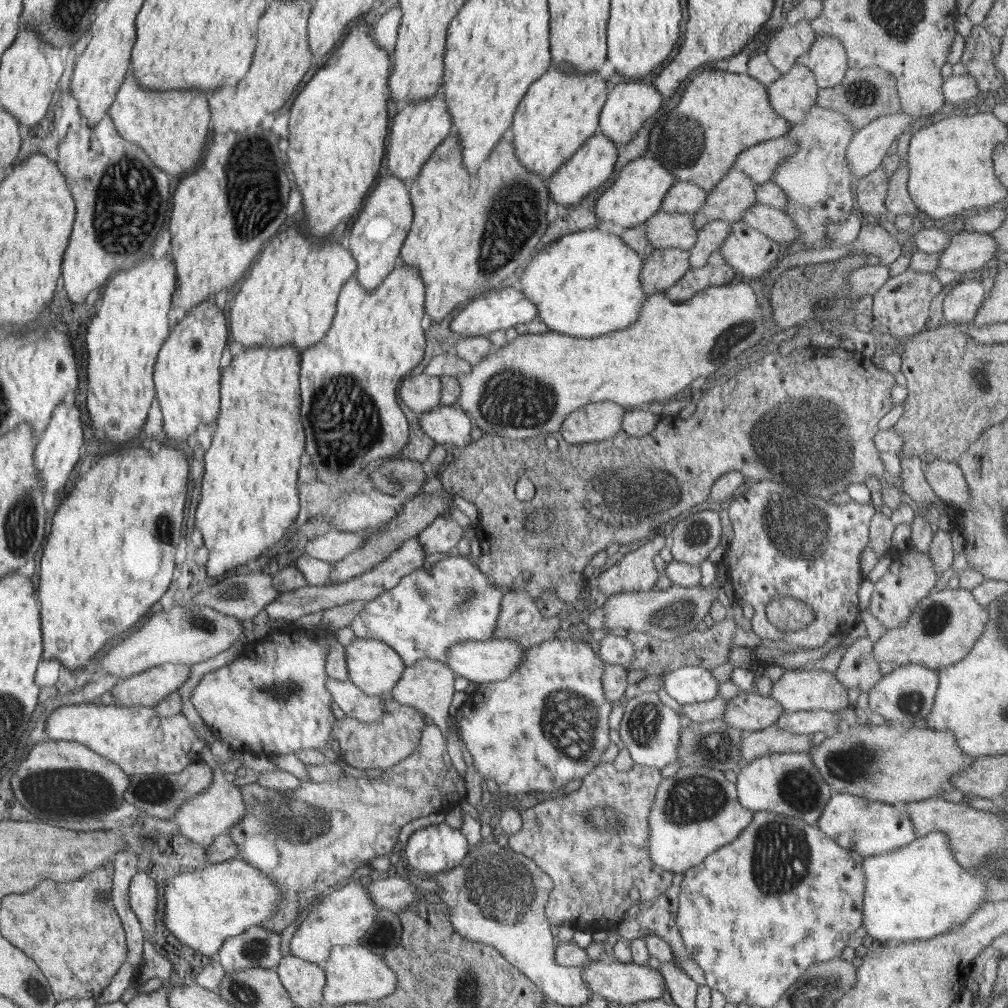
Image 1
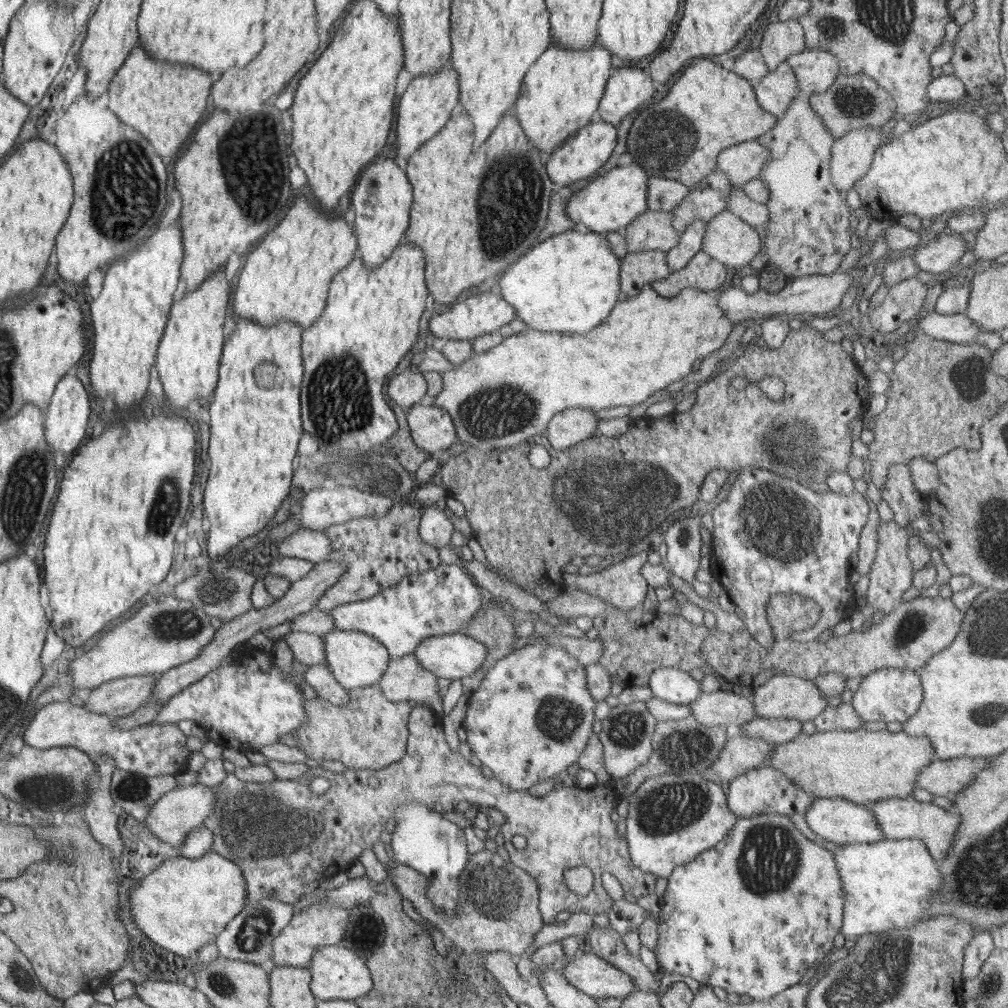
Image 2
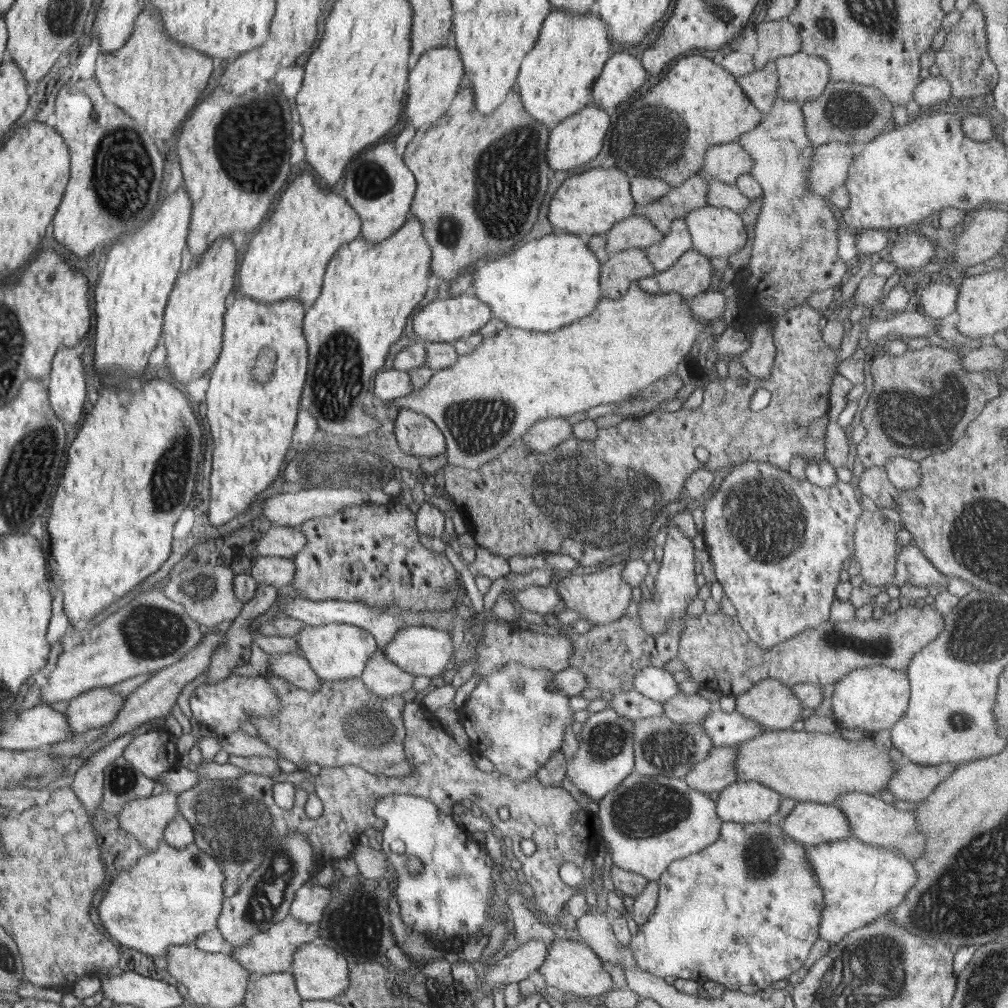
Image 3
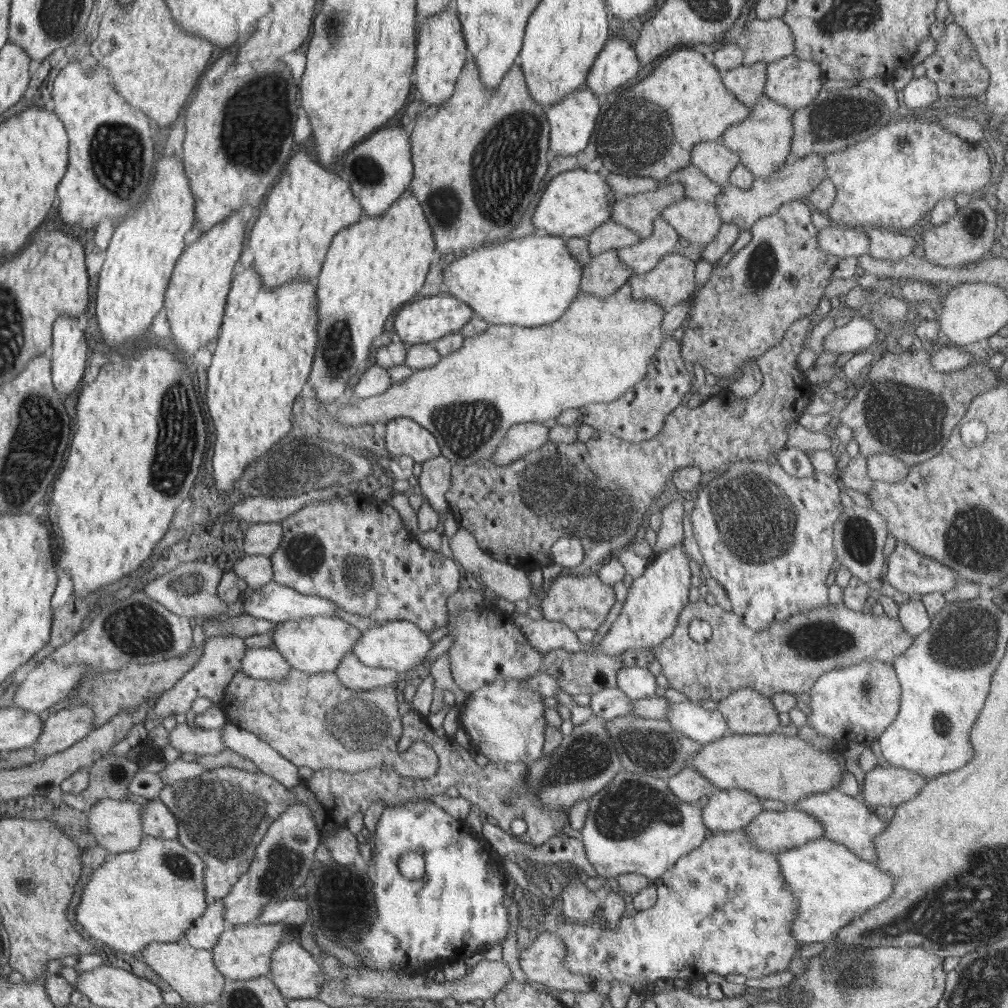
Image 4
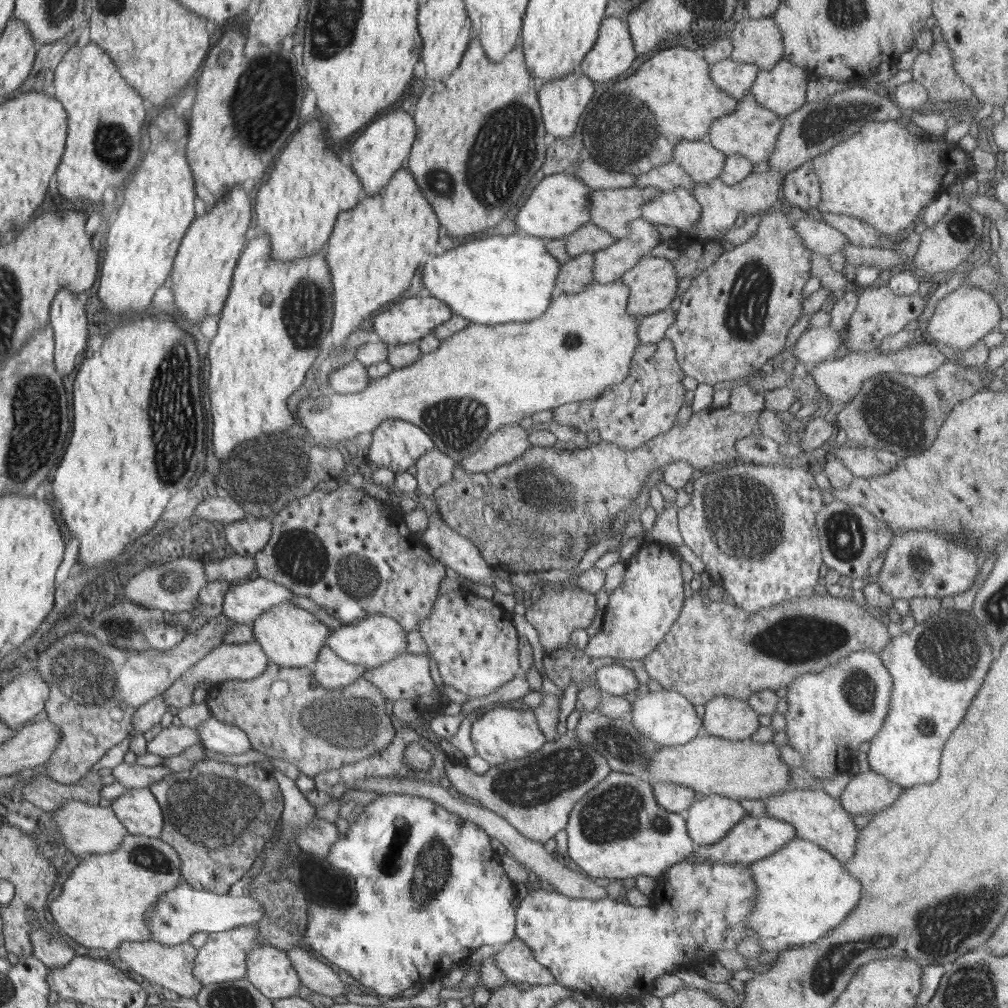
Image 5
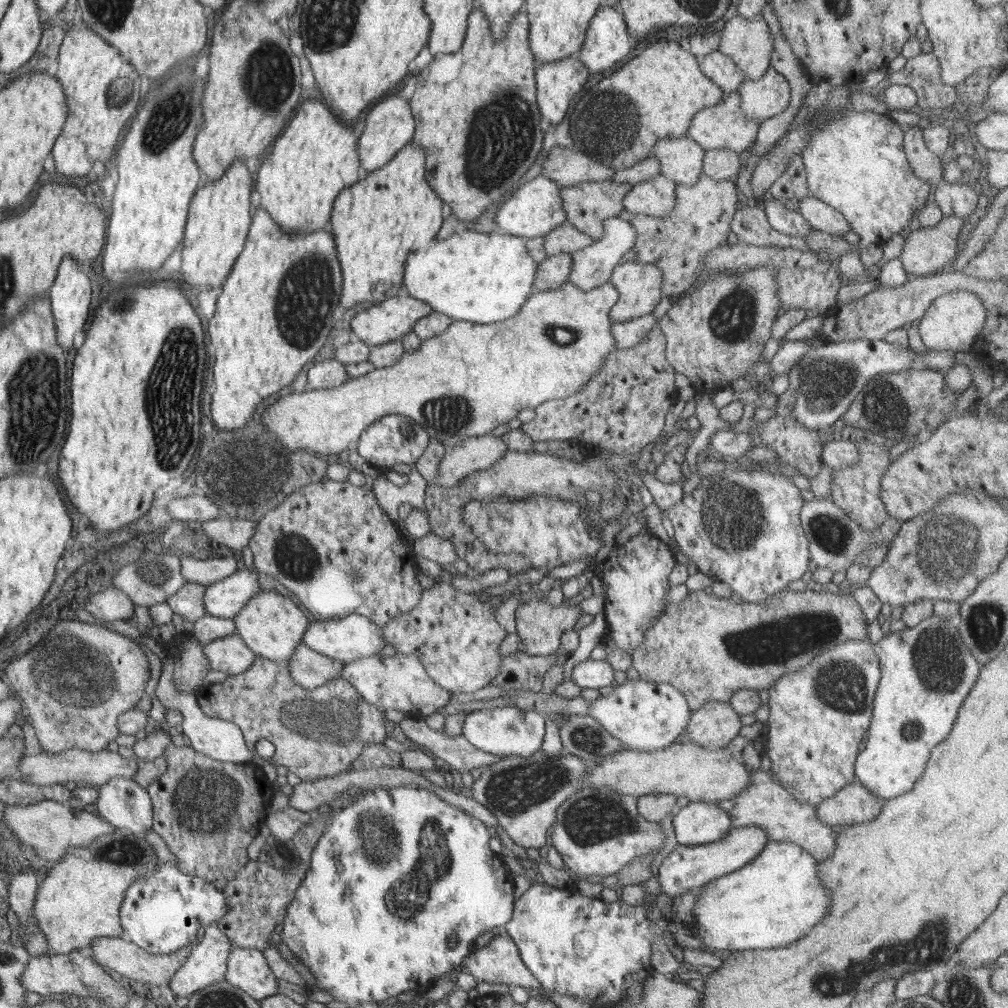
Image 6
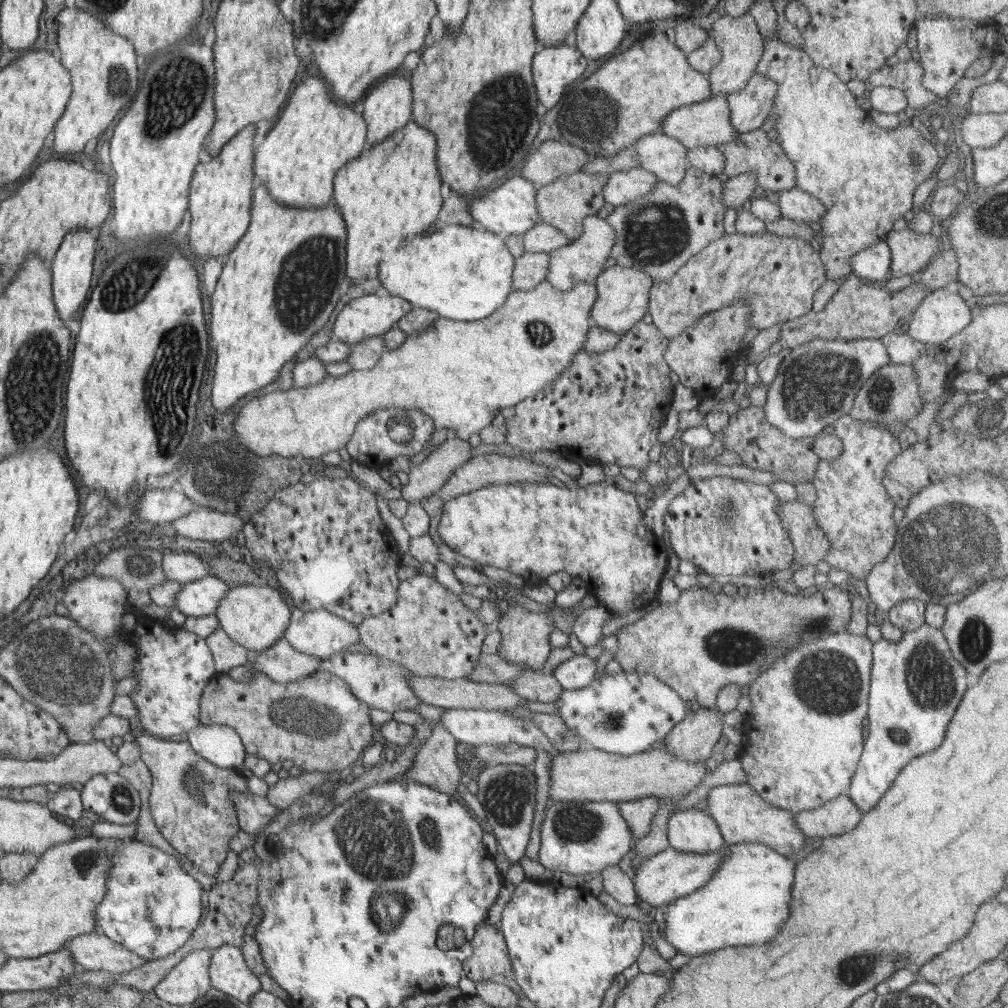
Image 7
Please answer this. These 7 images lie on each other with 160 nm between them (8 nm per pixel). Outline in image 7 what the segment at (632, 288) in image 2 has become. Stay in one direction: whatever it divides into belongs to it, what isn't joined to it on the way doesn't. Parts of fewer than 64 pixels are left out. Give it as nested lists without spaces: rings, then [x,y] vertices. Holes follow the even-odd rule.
[[[524,252],[520,258],[514,260],[512,288],[528,291],[544,283],[547,280],[548,261],[548,253]]]

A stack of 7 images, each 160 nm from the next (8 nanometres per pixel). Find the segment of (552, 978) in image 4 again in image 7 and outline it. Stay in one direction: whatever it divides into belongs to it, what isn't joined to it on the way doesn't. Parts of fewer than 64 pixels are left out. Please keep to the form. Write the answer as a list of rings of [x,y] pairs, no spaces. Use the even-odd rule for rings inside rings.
[[[479,924],[470,945],[472,956],[464,962],[464,972],[470,980],[480,982],[513,976],[507,944],[496,924]]]

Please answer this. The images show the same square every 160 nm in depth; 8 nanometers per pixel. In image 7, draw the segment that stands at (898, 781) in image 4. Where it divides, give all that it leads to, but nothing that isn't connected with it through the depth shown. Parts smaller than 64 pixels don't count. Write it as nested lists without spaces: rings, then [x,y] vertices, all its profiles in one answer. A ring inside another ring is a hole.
[[[841,794],[818,808],[796,813],[795,823],[806,838],[827,839],[846,834],[861,821],[862,815],[848,794]]]

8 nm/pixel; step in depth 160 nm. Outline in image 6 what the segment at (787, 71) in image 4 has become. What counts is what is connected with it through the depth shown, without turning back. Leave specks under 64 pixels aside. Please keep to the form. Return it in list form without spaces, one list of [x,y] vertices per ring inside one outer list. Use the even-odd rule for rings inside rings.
[[[768,67],[762,78],[746,79],[738,88],[741,107],[747,119],[762,122],[786,110],[791,103],[788,79],[774,67]]]

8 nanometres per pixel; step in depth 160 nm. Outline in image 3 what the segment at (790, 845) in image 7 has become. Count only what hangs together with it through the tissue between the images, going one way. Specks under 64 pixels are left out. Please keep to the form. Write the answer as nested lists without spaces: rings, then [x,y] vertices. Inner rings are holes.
[[[850,792],[841,794],[833,804],[842,809],[851,824],[850,839],[860,840],[864,844],[873,846],[896,846],[906,832],[916,828],[916,813],[914,811],[899,810],[896,803],[885,802],[880,797],[871,794]]]

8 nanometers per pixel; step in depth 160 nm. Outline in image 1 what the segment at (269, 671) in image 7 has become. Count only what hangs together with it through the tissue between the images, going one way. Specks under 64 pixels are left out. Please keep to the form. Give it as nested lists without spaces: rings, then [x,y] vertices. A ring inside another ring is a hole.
[[[422,659],[412,666],[406,666],[401,680],[390,694],[398,704],[416,708],[428,720],[436,723],[444,733],[447,732],[447,724],[438,722],[447,722],[448,710],[454,696],[454,671],[448,665],[432,659]]]

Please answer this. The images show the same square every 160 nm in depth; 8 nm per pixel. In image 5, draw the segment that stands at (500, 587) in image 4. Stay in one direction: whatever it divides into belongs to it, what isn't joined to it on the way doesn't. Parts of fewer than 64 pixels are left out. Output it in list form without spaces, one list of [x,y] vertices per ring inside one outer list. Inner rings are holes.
[[[419,488],[411,496],[418,502],[419,507],[429,515],[430,525],[424,533],[423,543],[430,548],[430,554],[434,554],[442,564],[454,570],[454,575],[458,577],[467,578],[477,583],[490,583],[492,579],[495,579],[494,568],[486,563],[486,560],[480,555],[480,550],[471,542],[470,538],[456,532],[448,522],[437,521],[436,518],[440,514],[434,497],[424,496],[419,492]]]

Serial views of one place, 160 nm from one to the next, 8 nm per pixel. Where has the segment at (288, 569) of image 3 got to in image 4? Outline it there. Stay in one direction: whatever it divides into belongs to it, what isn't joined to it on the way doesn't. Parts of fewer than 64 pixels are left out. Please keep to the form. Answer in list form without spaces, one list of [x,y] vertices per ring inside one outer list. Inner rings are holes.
[[[248,555],[234,565],[234,572],[247,582],[250,590],[262,588],[274,578],[274,567],[270,557]]]

